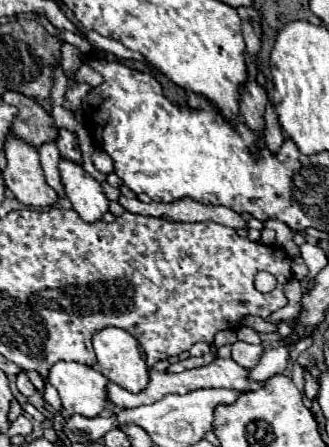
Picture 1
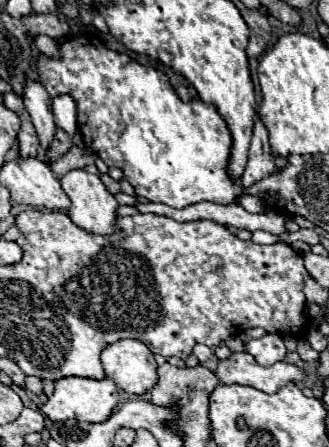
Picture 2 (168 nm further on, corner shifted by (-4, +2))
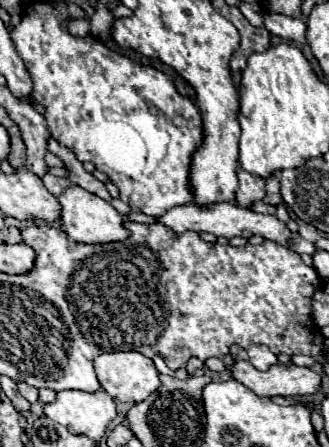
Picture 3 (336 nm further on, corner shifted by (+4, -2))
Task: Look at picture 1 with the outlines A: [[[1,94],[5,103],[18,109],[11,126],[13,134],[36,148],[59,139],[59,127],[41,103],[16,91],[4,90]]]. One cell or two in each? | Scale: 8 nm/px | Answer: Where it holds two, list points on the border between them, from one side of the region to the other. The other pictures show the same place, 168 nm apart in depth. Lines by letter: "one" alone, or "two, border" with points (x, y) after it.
A: one

